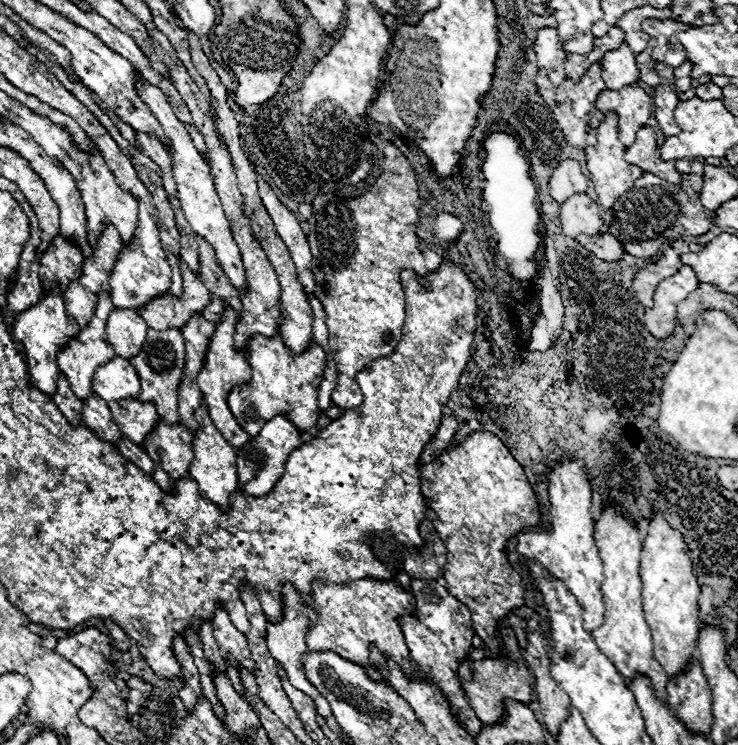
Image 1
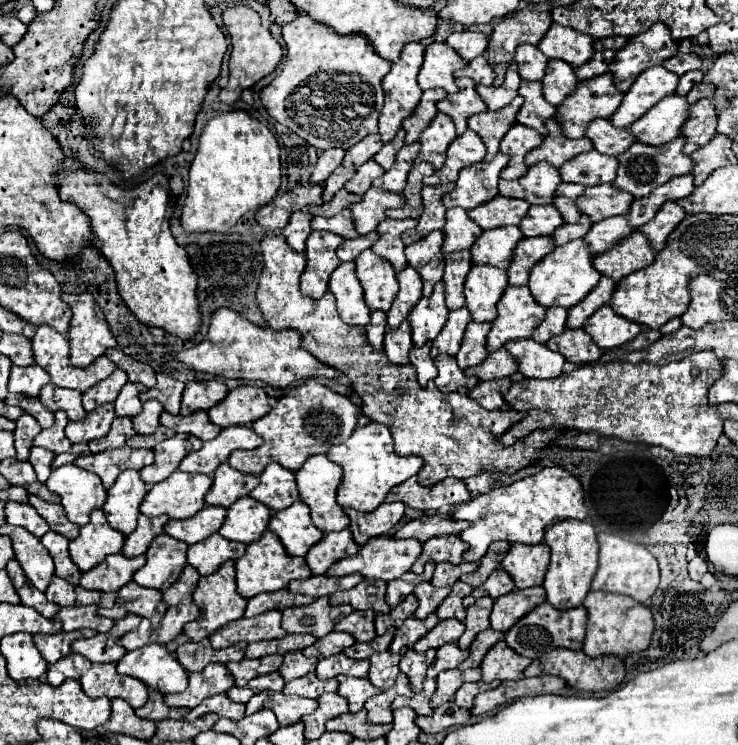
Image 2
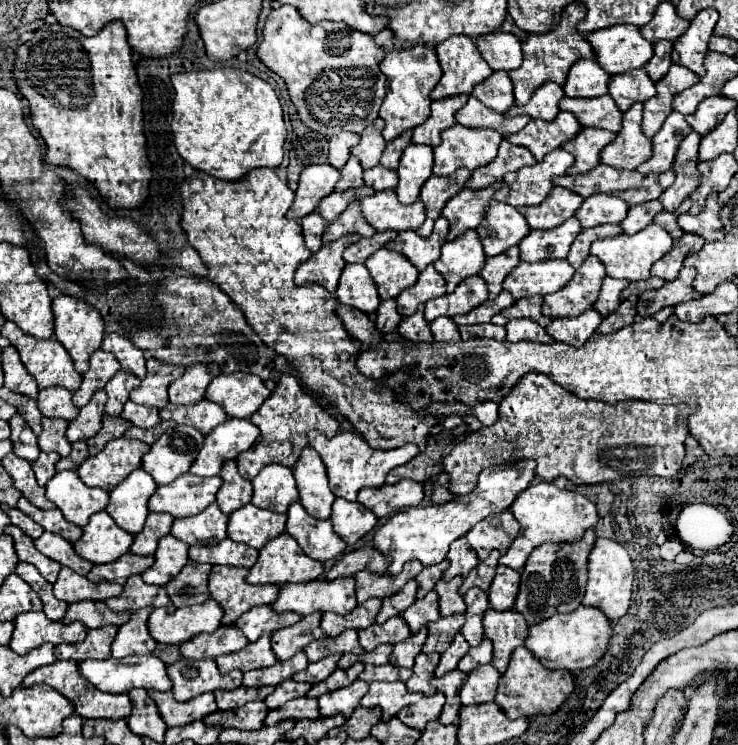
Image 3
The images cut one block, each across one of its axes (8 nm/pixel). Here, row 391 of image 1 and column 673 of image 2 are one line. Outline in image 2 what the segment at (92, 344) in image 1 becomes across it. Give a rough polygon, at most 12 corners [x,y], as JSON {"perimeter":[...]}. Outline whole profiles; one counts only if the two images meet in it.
{"perimeter":[[646,68],[624,94],[612,124],[628,128],[672,94],[678,76]]}

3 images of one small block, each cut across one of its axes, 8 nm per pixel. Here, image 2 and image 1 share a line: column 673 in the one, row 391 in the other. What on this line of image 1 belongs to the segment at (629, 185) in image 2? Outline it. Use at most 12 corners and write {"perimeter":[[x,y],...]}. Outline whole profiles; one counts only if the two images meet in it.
{"perimeter":[[148,330],[130,360],[140,402],[178,422],[178,386],[186,364],[180,330]]}

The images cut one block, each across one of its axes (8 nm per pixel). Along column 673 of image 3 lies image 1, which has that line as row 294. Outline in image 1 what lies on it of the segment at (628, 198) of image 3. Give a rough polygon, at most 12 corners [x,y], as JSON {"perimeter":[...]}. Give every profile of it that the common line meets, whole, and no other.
{"perimeter":[[178,262],[172,266],[170,294],[182,298],[182,274]]}

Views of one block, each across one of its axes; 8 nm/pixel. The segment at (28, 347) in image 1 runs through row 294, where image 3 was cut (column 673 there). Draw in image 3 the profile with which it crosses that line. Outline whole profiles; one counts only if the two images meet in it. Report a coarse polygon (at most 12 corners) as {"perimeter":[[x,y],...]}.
{"perimeter":[[702,10],[674,42],[672,62],[704,76],[718,12]]}

